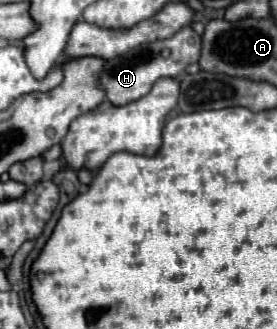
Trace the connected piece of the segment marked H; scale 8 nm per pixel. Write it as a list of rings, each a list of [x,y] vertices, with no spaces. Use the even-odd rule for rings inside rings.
[[[185,26],[171,38],[149,42],[145,46],[137,46],[137,48],[125,52],[123,56],[107,60],[105,68],[97,76],[97,86],[101,90],[105,90],[105,98],[109,104],[125,106],[127,102],[133,102],[133,100],[145,96],[159,78],[179,78],[183,74],[185,66],[199,60],[199,52],[201,52],[201,36],[195,34],[191,30],[191,26]]]

